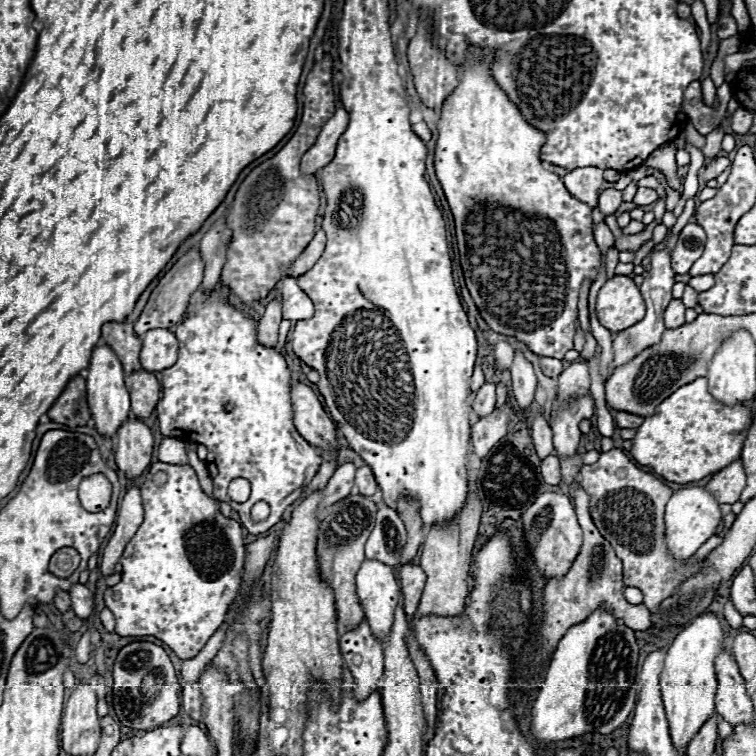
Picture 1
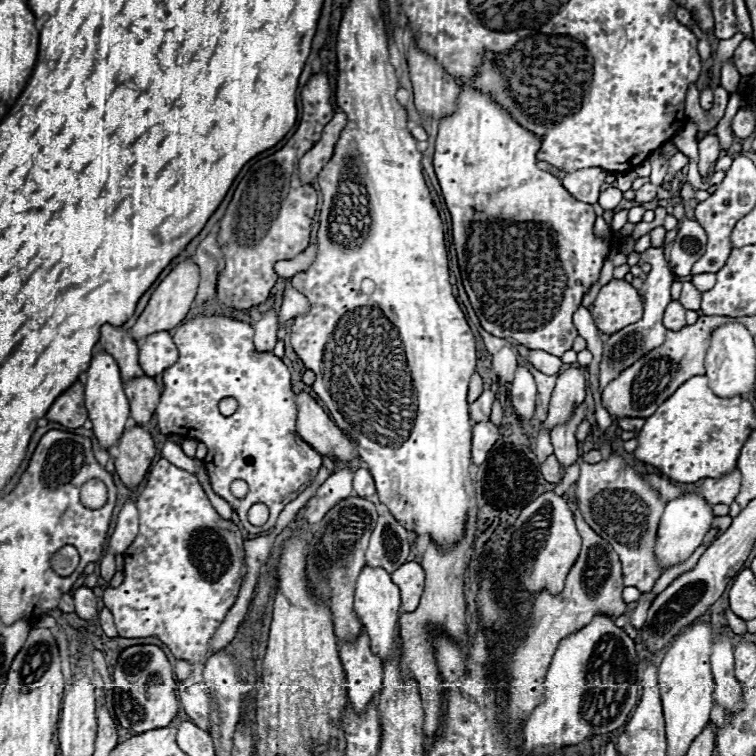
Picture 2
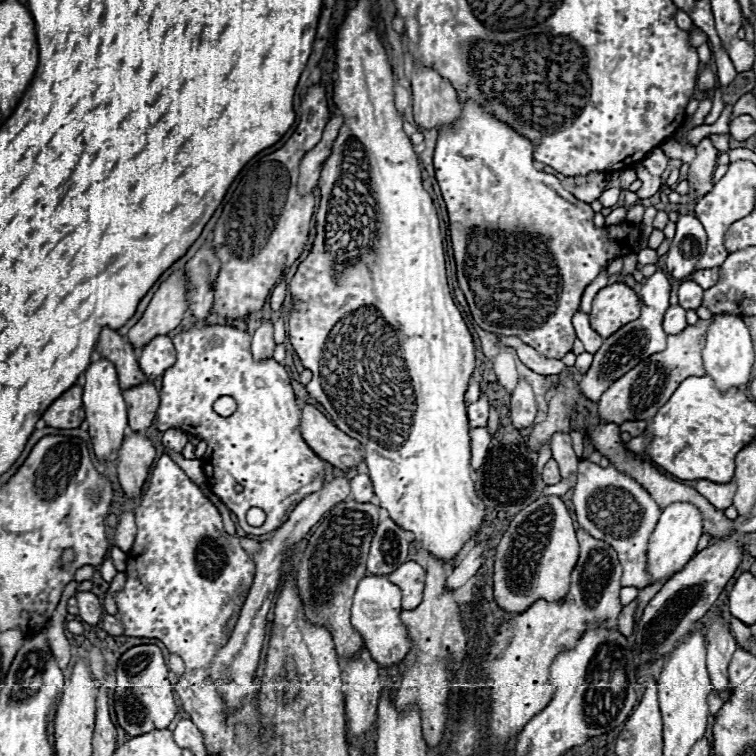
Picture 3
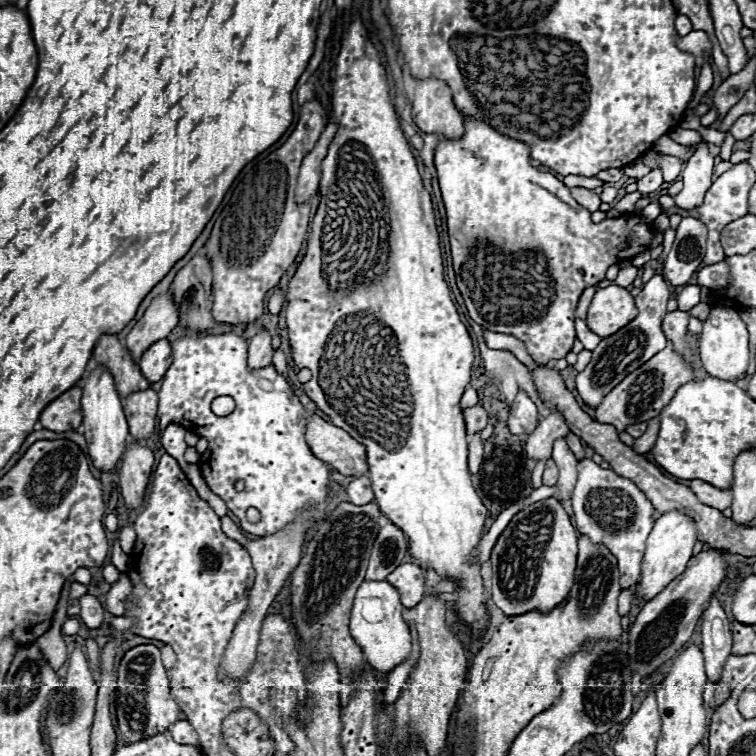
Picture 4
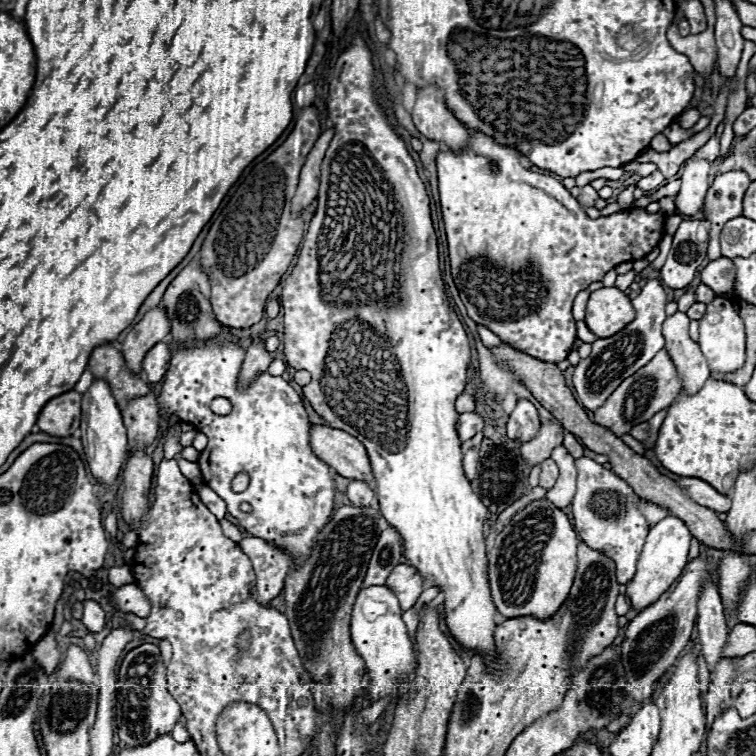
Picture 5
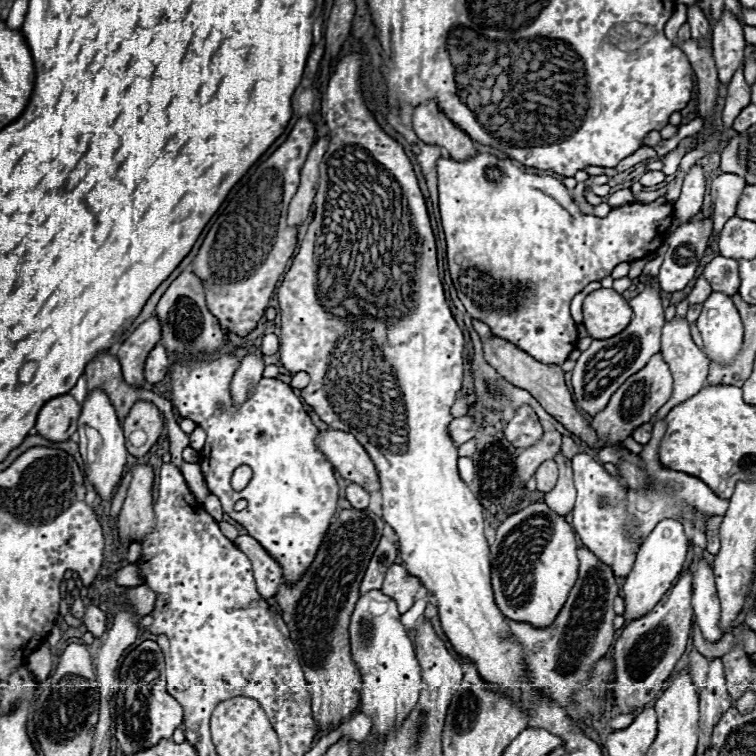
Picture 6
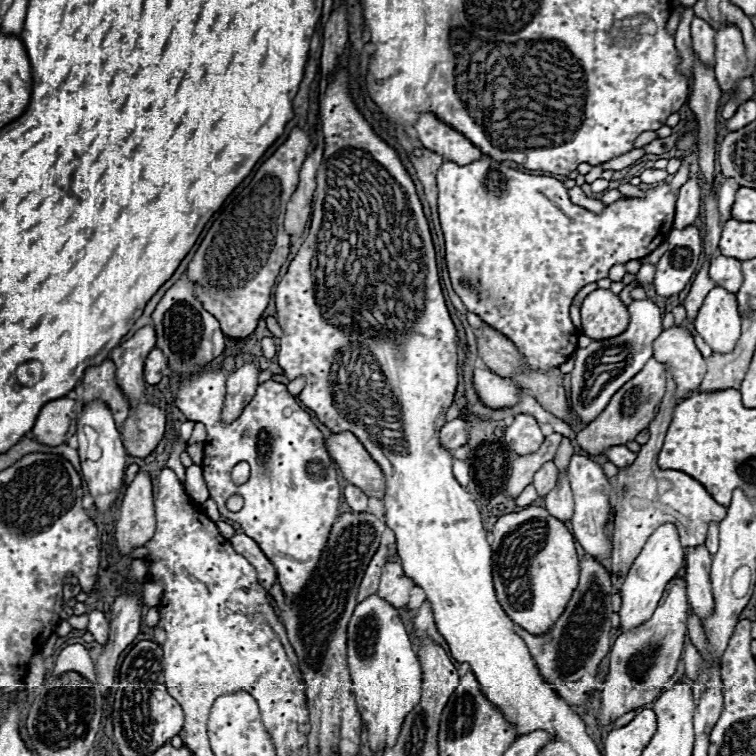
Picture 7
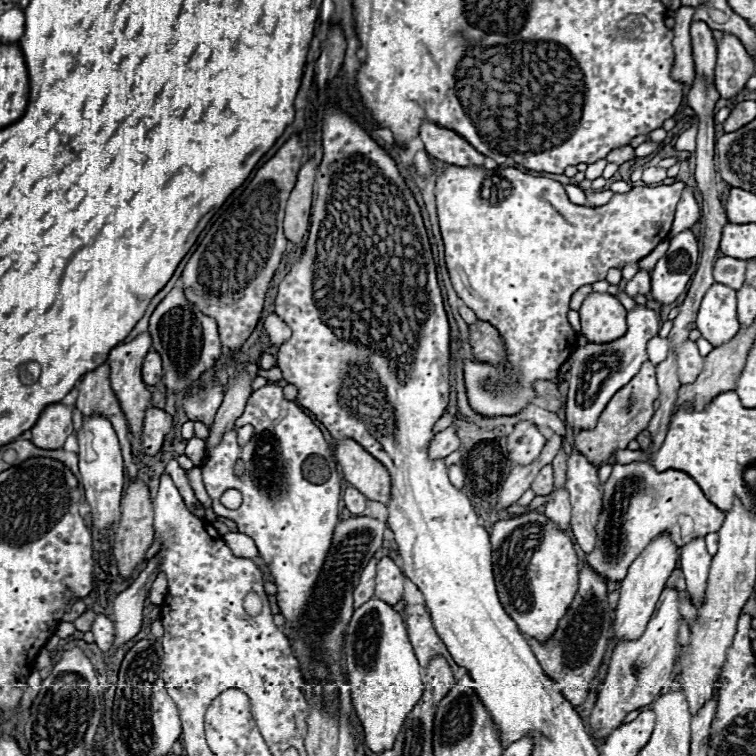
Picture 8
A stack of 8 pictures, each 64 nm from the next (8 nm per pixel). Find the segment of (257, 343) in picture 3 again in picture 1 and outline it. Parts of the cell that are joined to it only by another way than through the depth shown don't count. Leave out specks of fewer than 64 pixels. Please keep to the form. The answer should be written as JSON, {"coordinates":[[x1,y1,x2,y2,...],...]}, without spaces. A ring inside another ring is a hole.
{"coordinates":[[272,300,266,306,264,316,258,320,258,342,262,342,262,346,276,346,280,322,282,322,282,306,278,300]]}

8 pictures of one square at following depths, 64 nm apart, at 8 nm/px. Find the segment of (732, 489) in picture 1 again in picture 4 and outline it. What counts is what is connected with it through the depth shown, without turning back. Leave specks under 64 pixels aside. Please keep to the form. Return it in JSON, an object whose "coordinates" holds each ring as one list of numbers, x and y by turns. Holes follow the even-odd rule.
{"coordinates":[[688,480,688,488,694,490,694,494,700,502,706,502,706,506,714,506,716,510,726,510,732,504,730,490,720,490,708,482]]}

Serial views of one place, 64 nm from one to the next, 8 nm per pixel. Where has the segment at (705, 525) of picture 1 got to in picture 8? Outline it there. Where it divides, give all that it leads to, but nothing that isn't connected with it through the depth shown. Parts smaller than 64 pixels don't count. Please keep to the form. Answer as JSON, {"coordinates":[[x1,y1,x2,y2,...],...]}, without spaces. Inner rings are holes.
{"coordinates":[[668,534,656,536,646,550,632,562,632,566,628,568,626,578,620,582,620,600,616,606,616,616,612,622,612,640,610,640,610,648,612,650,620,640,634,640,642,636,642,630,646,628,646,622,650,620,654,606,660,598,660,592,664,590,664,584,668,580,668,576,674,572,676,564,678,564,678,548,672,544]]}

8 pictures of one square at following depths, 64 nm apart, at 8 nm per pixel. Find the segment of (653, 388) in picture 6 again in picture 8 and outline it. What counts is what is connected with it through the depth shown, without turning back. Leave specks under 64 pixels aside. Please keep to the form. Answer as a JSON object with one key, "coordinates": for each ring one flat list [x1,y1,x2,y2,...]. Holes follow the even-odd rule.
{"coordinates":[[644,362,640,372,622,388,618,390,604,412,600,414,600,420,594,430,582,430,574,438,574,448,588,458,590,464,600,468,606,464,616,450,622,450,628,446,630,440,634,440,642,430,648,428,648,422,654,414,654,400,658,398,658,382,656,382,656,368,650,362]]}

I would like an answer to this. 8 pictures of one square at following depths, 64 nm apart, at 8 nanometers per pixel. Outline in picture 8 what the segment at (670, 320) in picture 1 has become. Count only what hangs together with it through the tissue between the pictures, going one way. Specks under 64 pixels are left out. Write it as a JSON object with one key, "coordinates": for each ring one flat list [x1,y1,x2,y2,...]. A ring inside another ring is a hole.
{"coordinates":[[654,336,648,344,646,344,646,352,648,352,648,360,658,364,668,356,668,338,660,338],[686,340,678,348,678,376,680,384,692,384,704,368,704,358,698,352,696,342]]}

